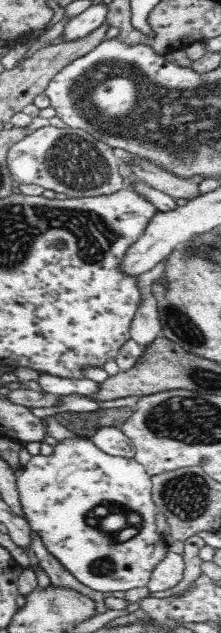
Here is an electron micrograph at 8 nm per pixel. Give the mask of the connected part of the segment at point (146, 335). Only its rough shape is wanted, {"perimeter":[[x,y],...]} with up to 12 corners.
{"perimeter":[[141,291],[129,329],[131,340],[142,349],[161,330],[156,298]]}

